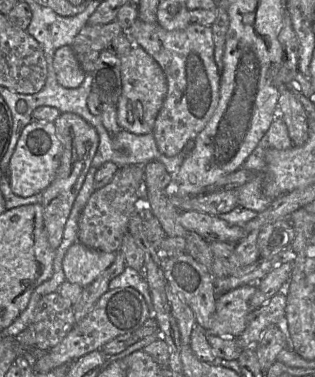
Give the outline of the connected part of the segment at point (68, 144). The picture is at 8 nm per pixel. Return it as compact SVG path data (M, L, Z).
M61 113L54 121L54 125L56 134L62 143L63 152L54 180L41 193L41 204L43 207L43 220L48 242L54 250L57 250L62 242L64 228L74 201L92 166L92 160L99 145L99 136L93 126L86 122L81 116L74 113Z

